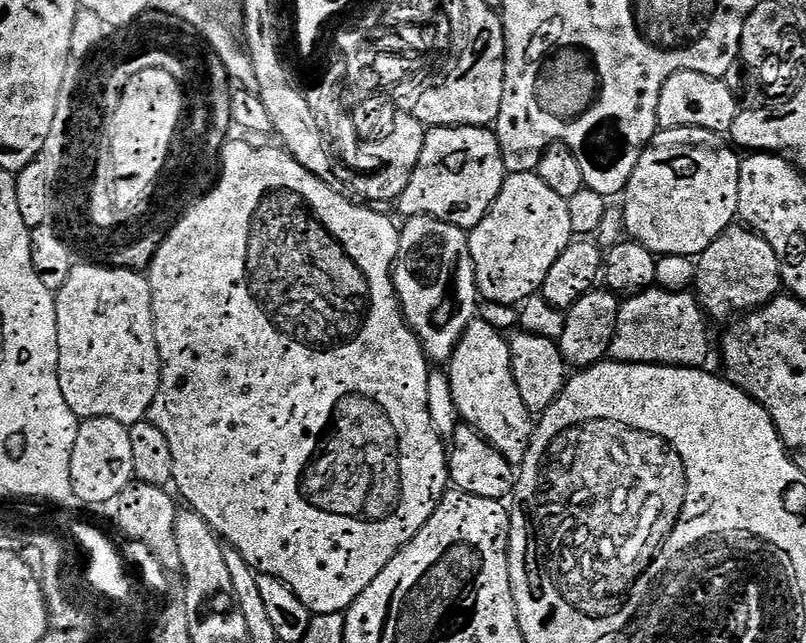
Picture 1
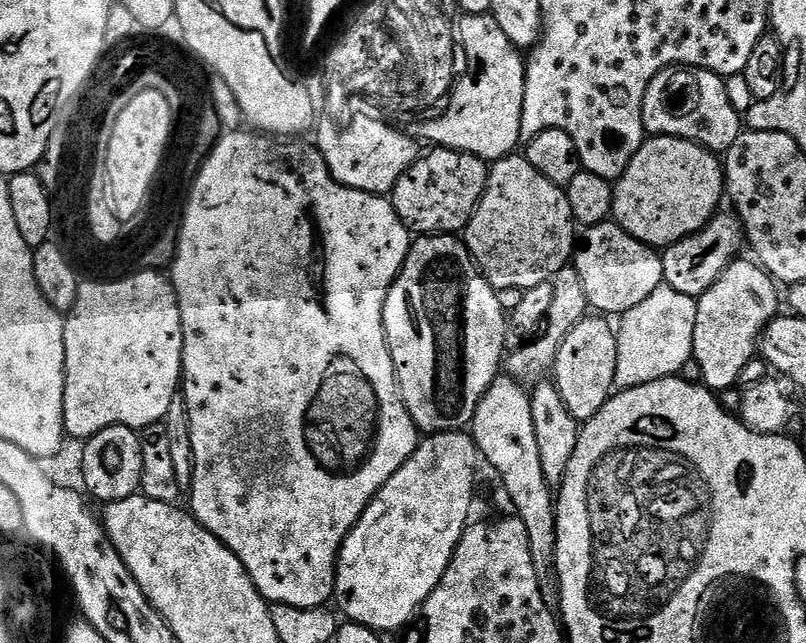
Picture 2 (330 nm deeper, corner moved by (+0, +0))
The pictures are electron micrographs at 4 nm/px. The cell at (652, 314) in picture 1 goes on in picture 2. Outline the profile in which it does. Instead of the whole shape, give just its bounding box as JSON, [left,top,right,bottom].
[615,283,698,389]

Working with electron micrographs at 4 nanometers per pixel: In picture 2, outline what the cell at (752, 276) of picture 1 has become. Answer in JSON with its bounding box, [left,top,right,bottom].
[692,259,782,394]

